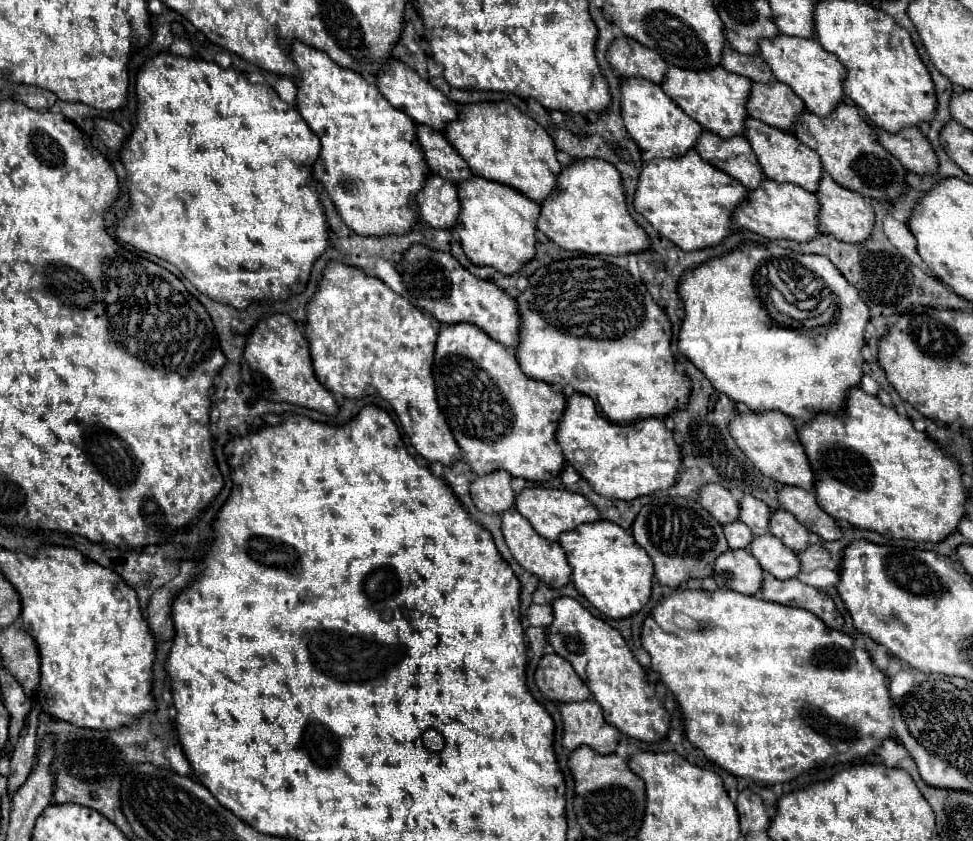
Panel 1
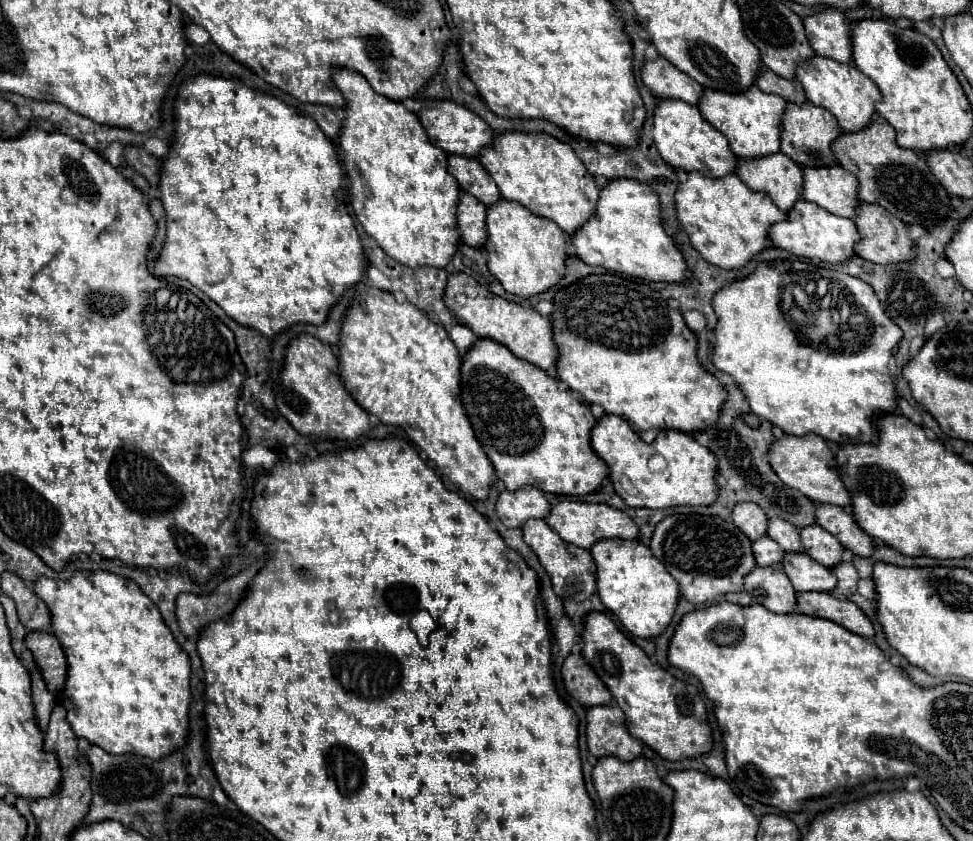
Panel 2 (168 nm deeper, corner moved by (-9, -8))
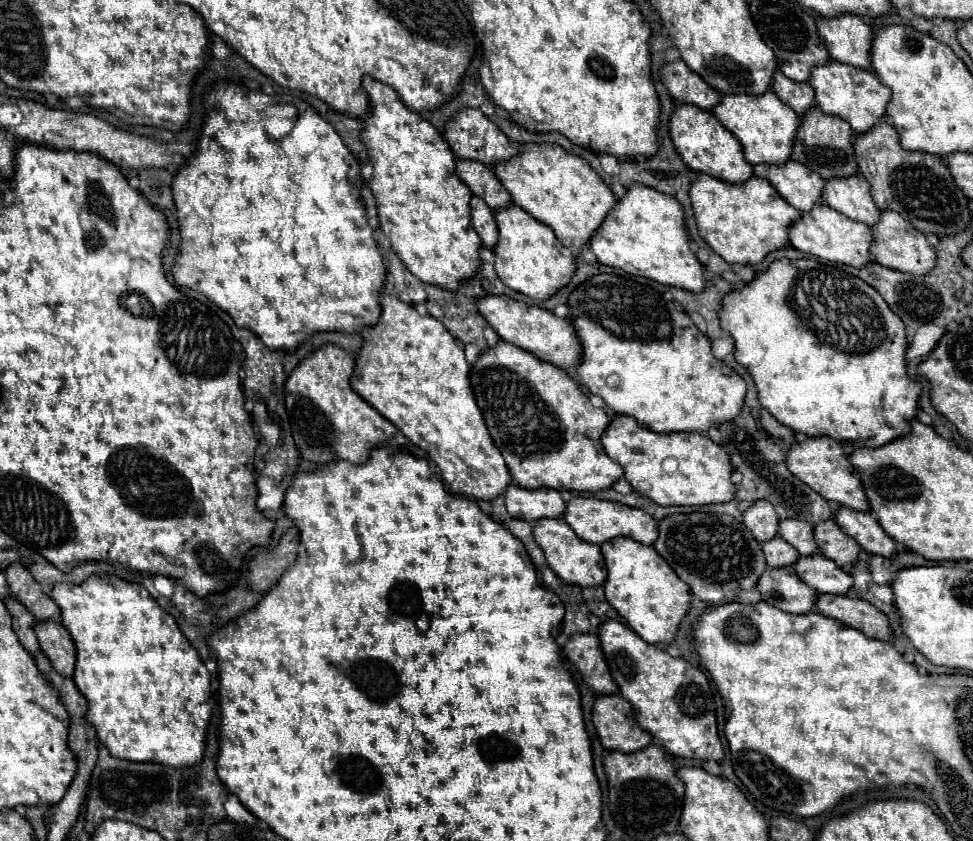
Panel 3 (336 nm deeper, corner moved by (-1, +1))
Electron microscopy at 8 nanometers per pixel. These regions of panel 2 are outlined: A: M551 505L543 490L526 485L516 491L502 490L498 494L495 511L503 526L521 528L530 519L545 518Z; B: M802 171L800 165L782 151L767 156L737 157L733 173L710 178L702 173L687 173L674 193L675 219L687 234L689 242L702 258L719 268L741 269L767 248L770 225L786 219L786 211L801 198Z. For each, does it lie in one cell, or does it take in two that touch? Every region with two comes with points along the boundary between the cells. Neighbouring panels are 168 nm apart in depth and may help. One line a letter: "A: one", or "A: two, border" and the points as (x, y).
A: one
B: two, border (733, 172), (750, 189), (765, 192), (771, 201), (785, 212)

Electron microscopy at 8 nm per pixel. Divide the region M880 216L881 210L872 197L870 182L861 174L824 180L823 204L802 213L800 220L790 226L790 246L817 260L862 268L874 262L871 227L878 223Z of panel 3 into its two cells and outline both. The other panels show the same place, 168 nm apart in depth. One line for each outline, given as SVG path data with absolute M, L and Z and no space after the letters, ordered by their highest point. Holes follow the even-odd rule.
M861 174L853 177L841 177L834 180L824 180L823 204L850 217L853 221L865 223L869 227L876 225L881 216L881 210L876 205L871 194L870 182Z
M818 204L812 211L802 213L800 220L790 226L789 239L790 246L794 249L812 255L817 260L835 265L862 268L874 262L871 255L871 243L874 241L871 227L865 223L853 221L825 204Z

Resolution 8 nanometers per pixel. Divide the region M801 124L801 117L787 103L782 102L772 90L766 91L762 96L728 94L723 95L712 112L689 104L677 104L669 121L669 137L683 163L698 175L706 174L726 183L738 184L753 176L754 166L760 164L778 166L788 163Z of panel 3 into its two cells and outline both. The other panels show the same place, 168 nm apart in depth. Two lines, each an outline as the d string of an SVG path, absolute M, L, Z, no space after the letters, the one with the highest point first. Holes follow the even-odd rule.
M766 91L762 96L723 95L712 114L740 141L746 161L750 165L778 166L791 160L793 145L802 121L774 91Z
M677 104L669 121L669 132L683 163L697 174L717 177L726 183L744 183L753 176L754 166L746 161L742 144L711 111L689 104Z

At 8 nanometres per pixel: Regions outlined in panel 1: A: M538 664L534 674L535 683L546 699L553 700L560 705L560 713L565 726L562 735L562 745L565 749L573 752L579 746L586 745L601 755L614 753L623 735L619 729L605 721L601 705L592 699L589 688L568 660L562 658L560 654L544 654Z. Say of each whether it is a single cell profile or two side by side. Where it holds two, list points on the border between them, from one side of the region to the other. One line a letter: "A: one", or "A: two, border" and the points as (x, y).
A: two, border (591, 699), (561, 702), (559, 704)

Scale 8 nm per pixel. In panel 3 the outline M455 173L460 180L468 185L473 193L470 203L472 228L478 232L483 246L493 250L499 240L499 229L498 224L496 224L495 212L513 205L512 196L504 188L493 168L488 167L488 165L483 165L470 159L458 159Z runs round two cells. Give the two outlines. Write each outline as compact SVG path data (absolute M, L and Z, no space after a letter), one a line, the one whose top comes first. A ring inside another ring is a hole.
M458 159L455 173L468 185L473 196L482 198L492 211L497 212L513 205L512 196L488 165L470 159Z
M472 196L470 209L472 228L478 232L483 246L493 250L499 240L499 229L498 224L496 224L495 211L492 211L490 206L477 196Z

